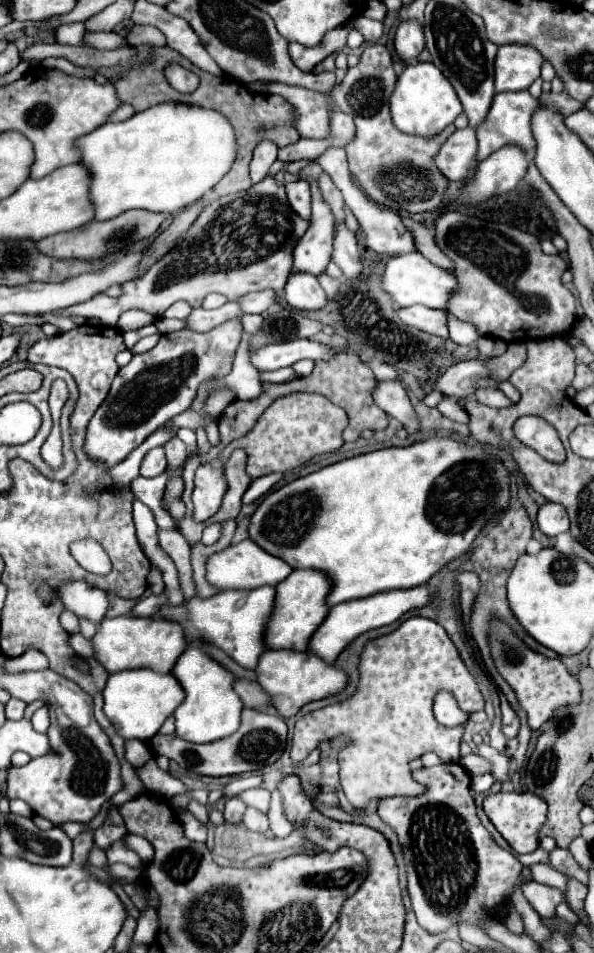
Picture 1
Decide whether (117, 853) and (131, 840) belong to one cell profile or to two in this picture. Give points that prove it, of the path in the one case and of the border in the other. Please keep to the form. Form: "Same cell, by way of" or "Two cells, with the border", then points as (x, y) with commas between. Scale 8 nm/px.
Two cells, with the border (123, 840), (124, 845), (128, 849), (135, 851), (137, 855), (139, 855), (139, 857), (144, 862), (144, 865)

